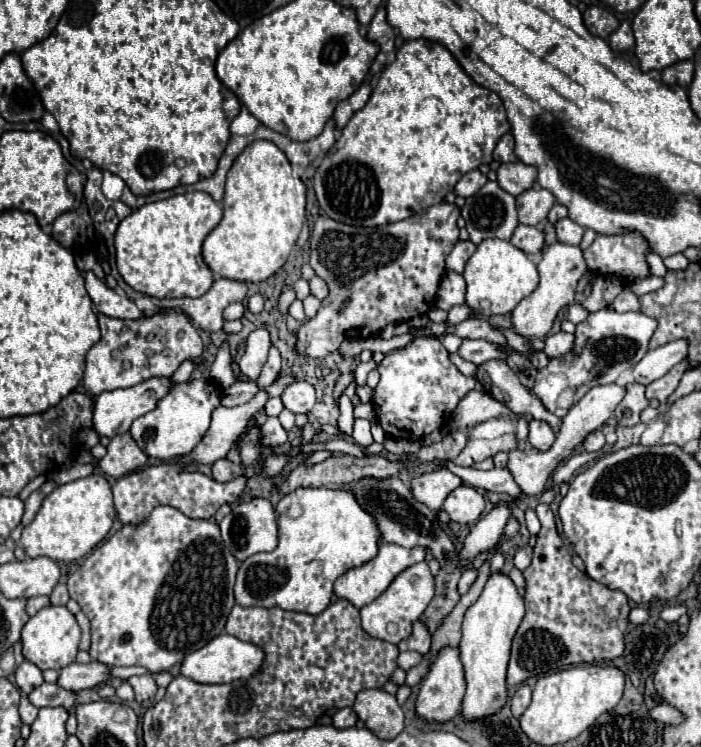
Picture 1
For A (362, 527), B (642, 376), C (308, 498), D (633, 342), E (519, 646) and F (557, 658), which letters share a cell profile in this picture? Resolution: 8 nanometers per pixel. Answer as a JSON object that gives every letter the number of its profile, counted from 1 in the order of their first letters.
{"A":1,"B":2,"C":1,"D":3,"E":4,"F":4}

